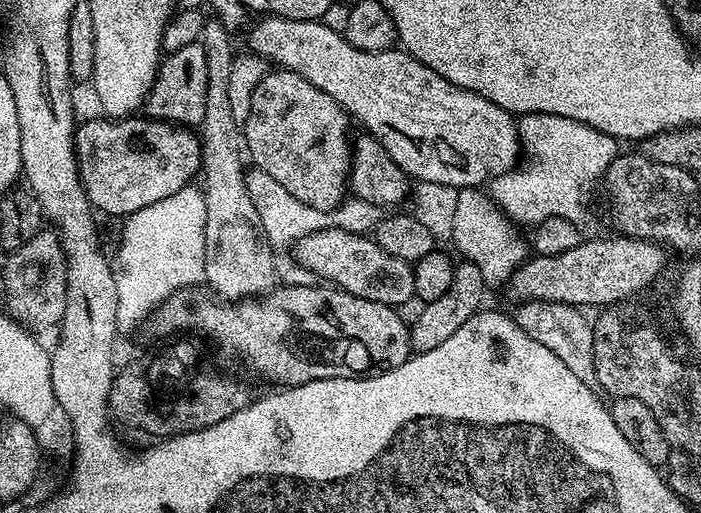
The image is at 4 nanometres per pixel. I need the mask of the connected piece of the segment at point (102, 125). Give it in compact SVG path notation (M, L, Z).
M132 118L99 119L86 121L74 132L80 181L89 204L97 213L126 218L146 206L154 206L154 202L162 202L162 198L170 198L178 190L189 187L195 176L197 179L201 171L201 137L195 131L153 118L144 118L144 121Z

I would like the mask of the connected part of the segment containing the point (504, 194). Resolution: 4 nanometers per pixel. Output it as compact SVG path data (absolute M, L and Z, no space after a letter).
M526 112L519 117L520 143L533 156L533 164L521 163L512 171L502 174L491 181L490 195L494 203L507 214L508 219L517 226L532 224L540 226L552 221L555 216L566 218L577 226L584 220L584 187L591 180L599 181L607 172L618 155L618 141L604 132L599 132L594 126L578 122L574 118L562 118L554 114L541 112Z

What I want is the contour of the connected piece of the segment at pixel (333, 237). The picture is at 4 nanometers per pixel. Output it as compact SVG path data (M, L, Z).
M325 226L319 228L317 232L311 232L297 240L294 251L296 251L295 263L299 267L312 273L313 277L320 279L321 276L324 279L321 281L338 287L343 292L354 294L358 298L366 298L370 302L379 304L401 306L400 304L406 303L408 299L411 301L415 297L413 265L402 258L394 258L394 254L386 254L386 250L378 247L375 239L369 238L367 235L359 232L347 232L335 226Z

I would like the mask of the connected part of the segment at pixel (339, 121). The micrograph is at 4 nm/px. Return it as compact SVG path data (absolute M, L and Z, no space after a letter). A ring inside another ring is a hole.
M272 70L258 82L258 90L254 90L254 98L250 98L250 114L242 122L242 140L248 143L248 152L256 163L253 165L259 171L270 174L270 178L294 194L298 202L328 214L344 203L349 191L348 173L352 170L354 144L350 136L348 140L348 124L348 113L330 94L322 94L318 86L310 86L310 82L298 74Z

